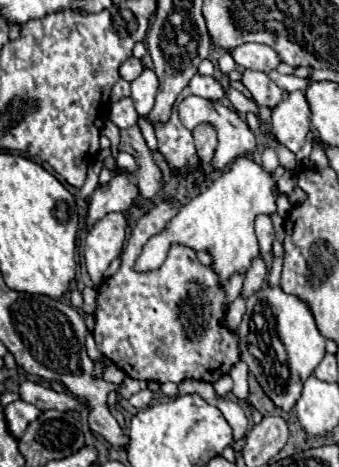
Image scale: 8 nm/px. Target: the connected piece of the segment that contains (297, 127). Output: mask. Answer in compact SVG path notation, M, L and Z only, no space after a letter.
M305 90L289 92L271 114L273 134L291 152L299 152L304 145L305 136L311 128L311 112L305 98Z

